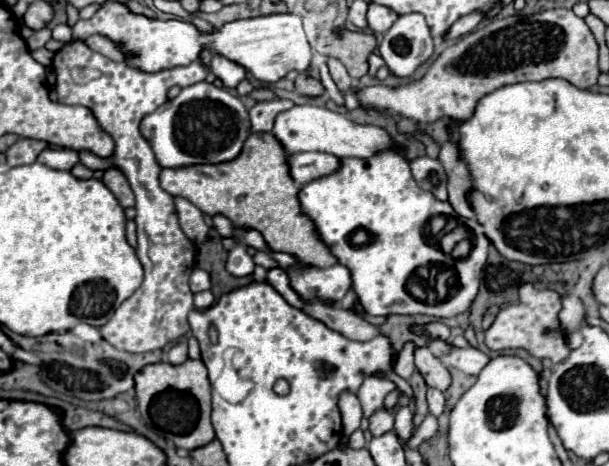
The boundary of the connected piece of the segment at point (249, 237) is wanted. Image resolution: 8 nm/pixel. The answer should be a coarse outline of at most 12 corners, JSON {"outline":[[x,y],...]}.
{"outline":[[236,231],[242,241],[258,251],[268,251],[258,231]]}

